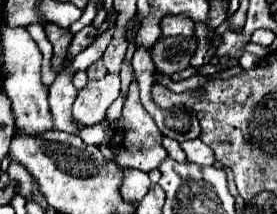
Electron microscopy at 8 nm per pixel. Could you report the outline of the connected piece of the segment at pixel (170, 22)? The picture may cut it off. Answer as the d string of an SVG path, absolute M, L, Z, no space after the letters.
M163 17L161 21L163 35L177 37L177 35L193 35L193 21L187 21L187 17Z

